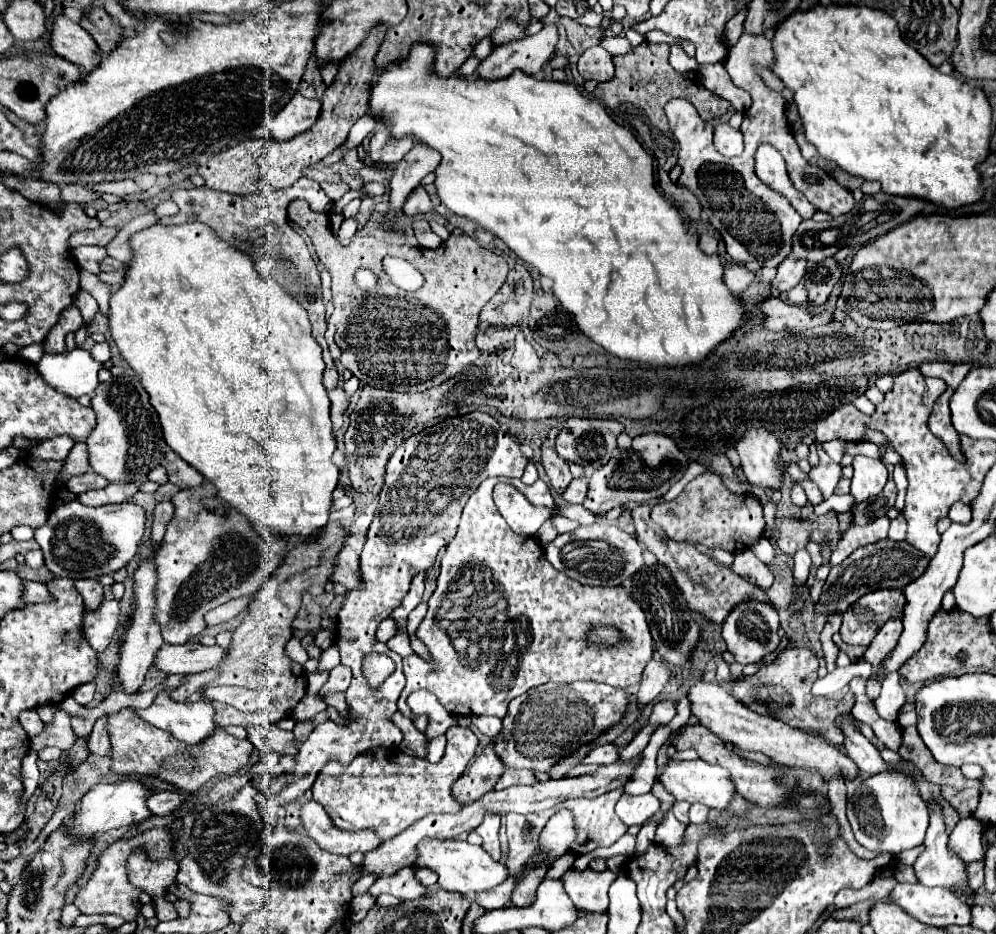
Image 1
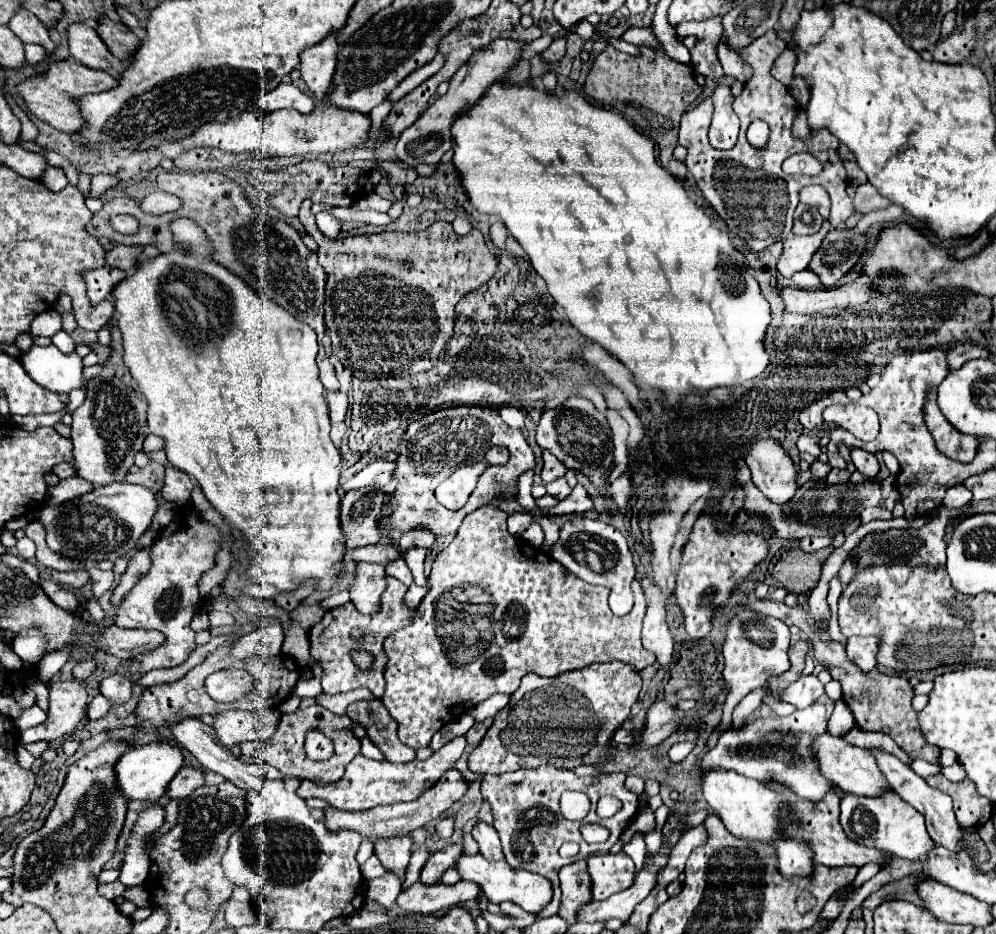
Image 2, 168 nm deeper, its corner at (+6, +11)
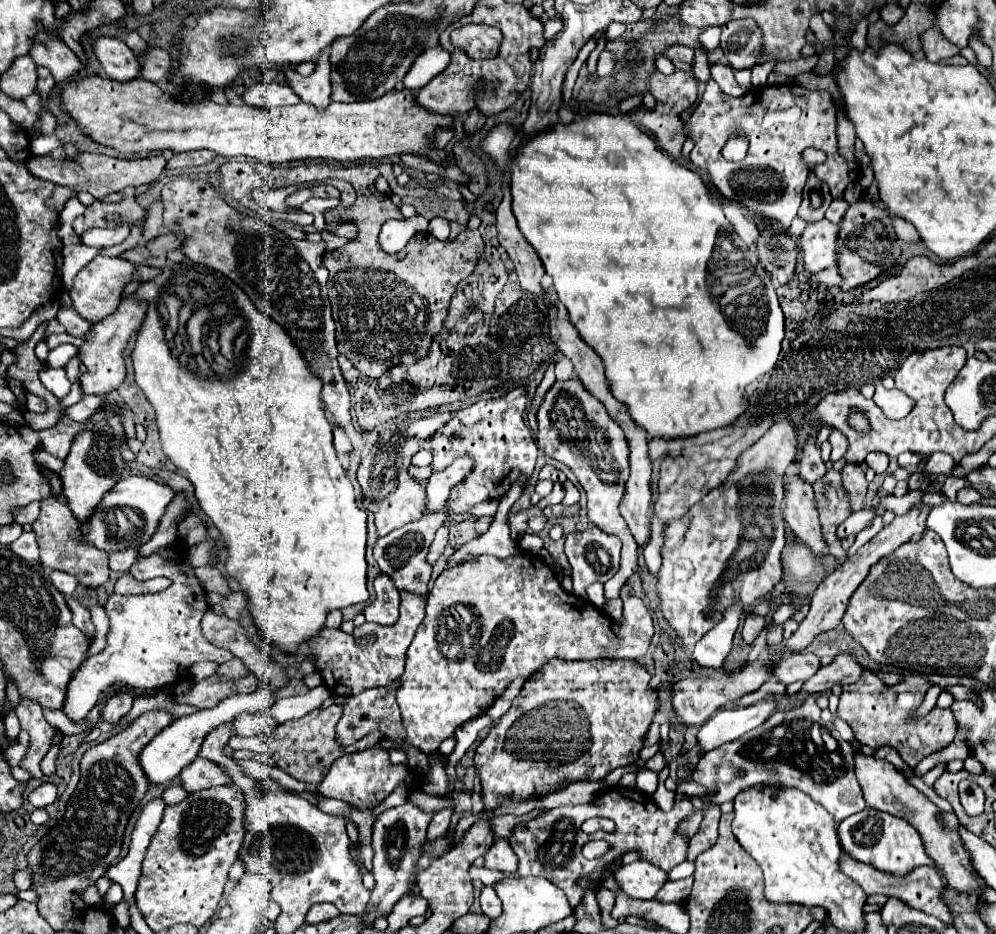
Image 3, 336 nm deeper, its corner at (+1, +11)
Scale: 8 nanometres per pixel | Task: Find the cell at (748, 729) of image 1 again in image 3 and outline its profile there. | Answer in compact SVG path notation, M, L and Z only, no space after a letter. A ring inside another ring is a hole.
M854 753L854 775L860 783L860 789L864 793L868 807L902 817L918 829L918 833L922 835L922 841L926 845L926 851L934 859L936 869L948 879L950 887L954 887L958 891L976 891L976 893L980 891L972 877L974 867L970 865L970 861L966 861L966 853L962 853L962 843L958 841L958 833L956 833L958 817L954 813L944 813L924 793L920 793L914 785L910 785L908 779L894 765L890 765L884 759L878 759L874 755Z

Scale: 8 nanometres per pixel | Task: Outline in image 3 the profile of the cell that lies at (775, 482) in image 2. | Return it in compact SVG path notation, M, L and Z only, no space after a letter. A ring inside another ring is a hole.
M788 475L784 479L784 519L796 537L806 541L816 555L826 555L826 543L820 533L820 521L814 501L812 485L802 481L800 475Z

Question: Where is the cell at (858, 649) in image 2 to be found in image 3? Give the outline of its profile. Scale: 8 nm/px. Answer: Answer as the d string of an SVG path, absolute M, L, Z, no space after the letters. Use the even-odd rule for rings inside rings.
M840 653L834 657L834 661L826 667L820 667L816 671L814 677L810 677L804 687L800 689L800 693L786 697L786 699L778 699L778 705L782 711L796 707L798 701L806 699L808 693L822 693L824 689L830 689L832 685L846 685L846 683L854 683L860 679L864 667L858 663L858 659L852 653Z

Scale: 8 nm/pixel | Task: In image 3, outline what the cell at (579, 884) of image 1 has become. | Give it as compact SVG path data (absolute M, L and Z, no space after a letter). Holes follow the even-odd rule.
M634 861L614 869L614 881L620 891L634 899L654 899L658 889L668 881L668 873L648 861Z

